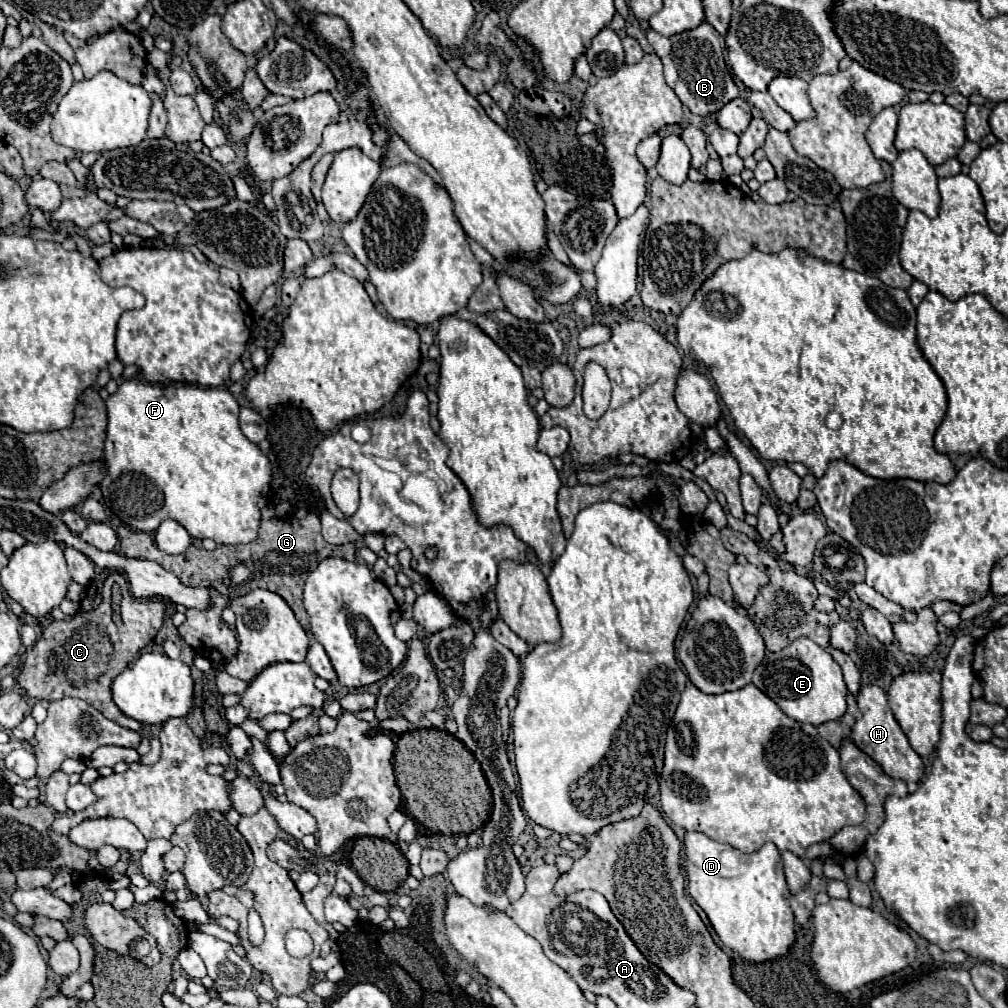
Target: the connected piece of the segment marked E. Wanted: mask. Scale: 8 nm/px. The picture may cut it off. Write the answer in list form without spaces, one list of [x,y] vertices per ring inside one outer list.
[[[798,638],[780,652],[766,652],[764,660],[754,672],[752,682],[766,696],[770,696],[786,716],[790,716],[796,722],[820,726],[828,720],[840,718],[846,712],[848,690],[838,662],[828,650],[820,648],[808,638]]]

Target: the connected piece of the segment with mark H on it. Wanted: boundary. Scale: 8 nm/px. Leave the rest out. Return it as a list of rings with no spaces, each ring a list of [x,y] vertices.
[[[868,684],[868,686],[862,686],[858,696],[858,706],[860,706],[860,712],[862,712],[862,718],[854,724],[852,728],[852,734],[850,734],[850,740],[864,752],[868,754],[882,770],[884,774],[888,774],[890,778],[900,778],[904,780],[906,784],[918,784],[920,778],[924,776],[924,764],[922,764],[922,758],[912,752],[912,770],[910,770],[910,742],[906,738],[906,734],[902,732],[900,724],[896,722],[890,706],[888,706],[888,698],[886,698],[886,692],[880,688],[880,686],[874,686],[874,684]]]

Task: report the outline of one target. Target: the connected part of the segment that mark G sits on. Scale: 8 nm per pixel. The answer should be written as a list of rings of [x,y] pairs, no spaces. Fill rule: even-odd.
[[[308,514],[302,520],[280,520],[280,518],[274,518],[268,522],[264,520],[260,524],[258,538],[248,542],[248,544],[236,544],[236,546],[220,544],[212,552],[204,550],[204,548],[190,546],[186,552],[176,554],[176,556],[162,552],[150,540],[150,534],[146,534],[146,532],[130,530],[126,526],[120,526],[116,532],[120,536],[120,548],[122,548],[124,556],[154,560],[162,568],[168,568],[170,572],[176,570],[176,576],[178,576],[178,580],[182,580],[182,584],[202,586],[206,582],[228,598],[244,596],[246,592],[256,590],[256,588],[264,588],[264,590],[270,590],[270,592],[284,596],[284,600],[288,602],[288,606],[292,608],[294,616],[298,618],[298,622],[302,624],[302,628],[306,632],[310,628],[310,618],[308,618],[308,612],[304,608],[302,586],[306,582],[308,572],[318,566],[316,562],[330,558],[330,556],[338,556],[344,560],[356,558],[356,546],[354,544],[332,546],[322,538],[320,518],[316,514]]]

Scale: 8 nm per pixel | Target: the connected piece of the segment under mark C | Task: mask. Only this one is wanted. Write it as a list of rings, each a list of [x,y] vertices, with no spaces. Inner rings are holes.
[[[110,574],[104,582],[102,602],[98,608],[94,608],[92,612],[78,610],[78,614],[72,616],[70,620],[54,620],[44,628],[44,632],[36,640],[34,648],[28,650],[28,654],[26,654],[24,666],[22,666],[20,676],[18,676],[18,686],[28,696],[38,698],[38,700],[46,700],[46,702],[62,700],[62,696],[86,700],[96,710],[100,710],[108,720],[112,720],[112,722],[116,722],[128,730],[140,730],[140,722],[136,722],[134,718],[120,712],[120,708],[114,704],[114,700],[110,696],[110,684],[112,684],[114,676],[118,676],[136,654],[134,648],[126,650],[124,654],[118,652],[116,646],[108,638],[110,632],[118,630],[112,622],[112,610],[110,610],[110,592],[112,592],[114,582],[116,584],[125,582],[125,588],[128,588],[127,585],[129,585],[124,576]],[[102,630],[106,632],[106,636],[102,636]],[[52,652],[58,652],[58,664],[56,664],[54,674],[48,674],[50,672],[48,662],[50,662]]]

